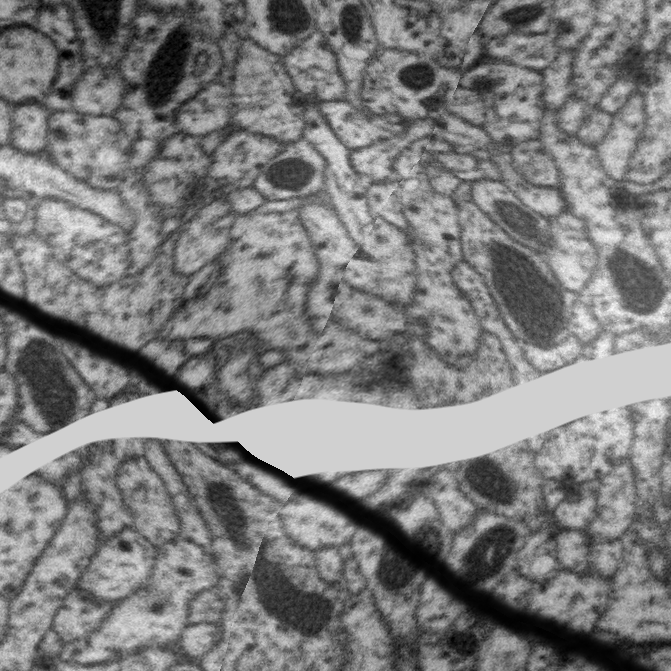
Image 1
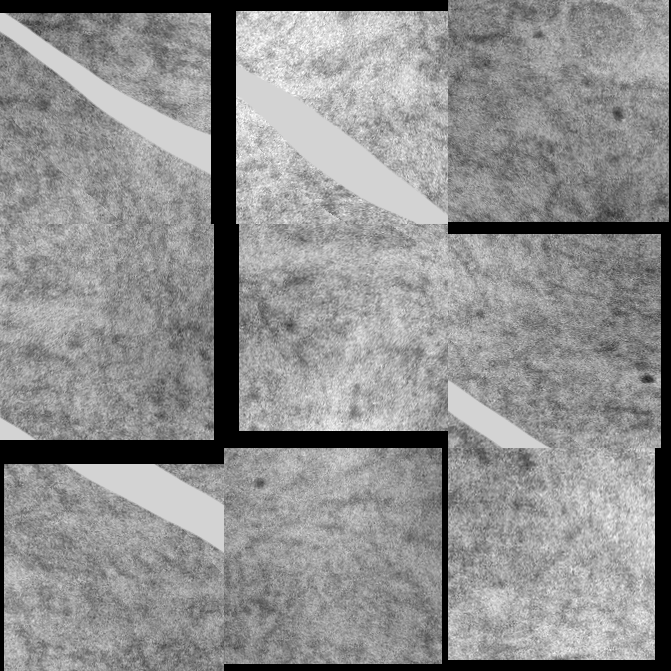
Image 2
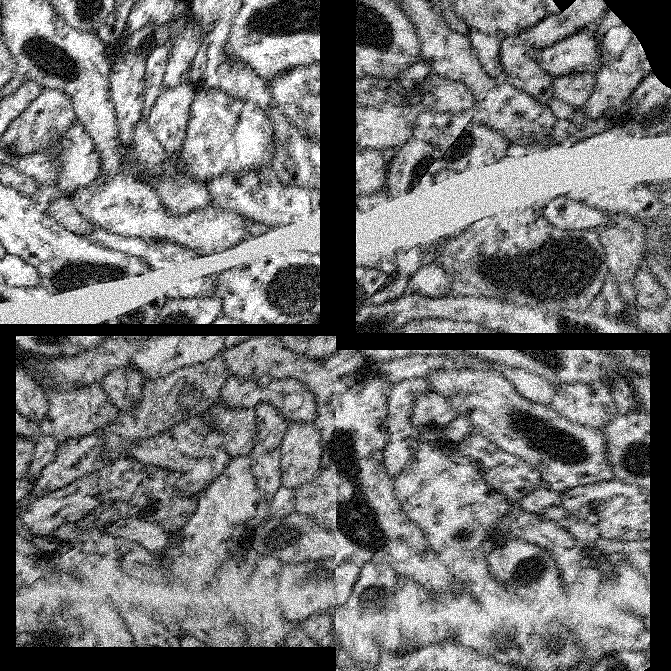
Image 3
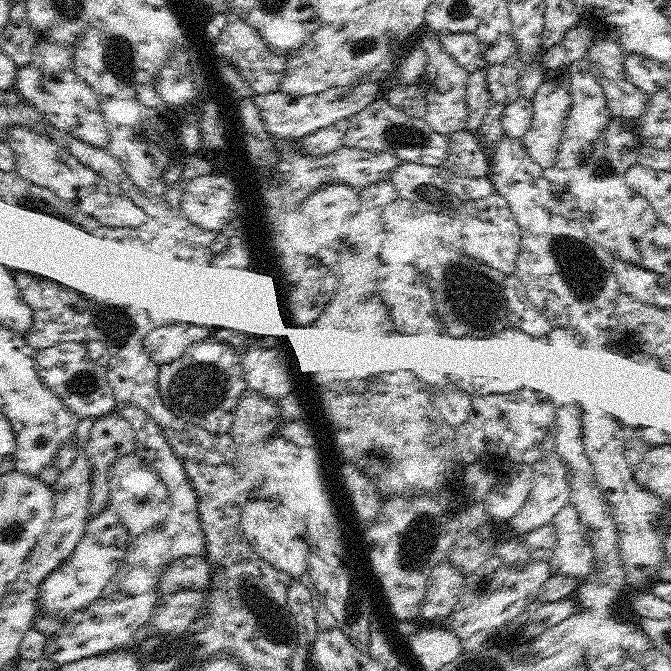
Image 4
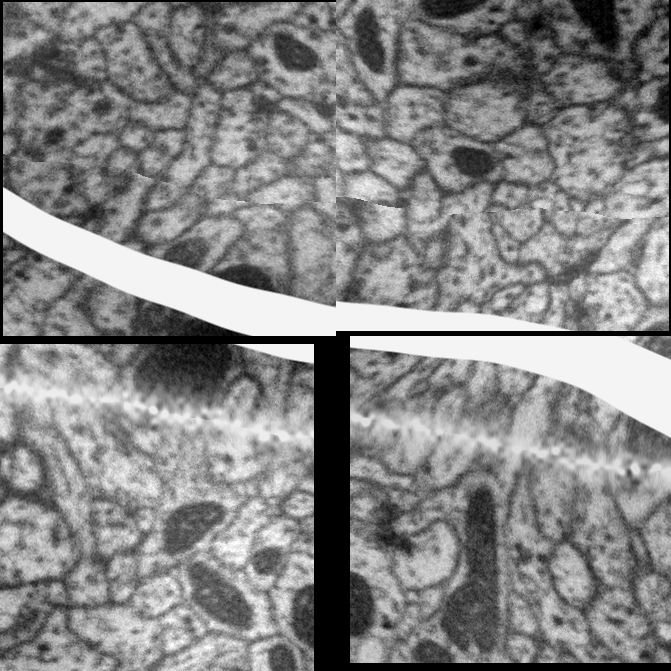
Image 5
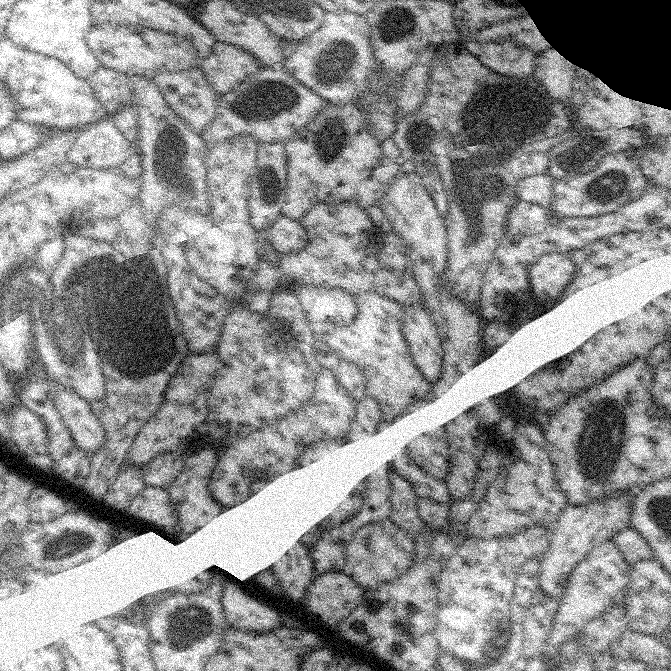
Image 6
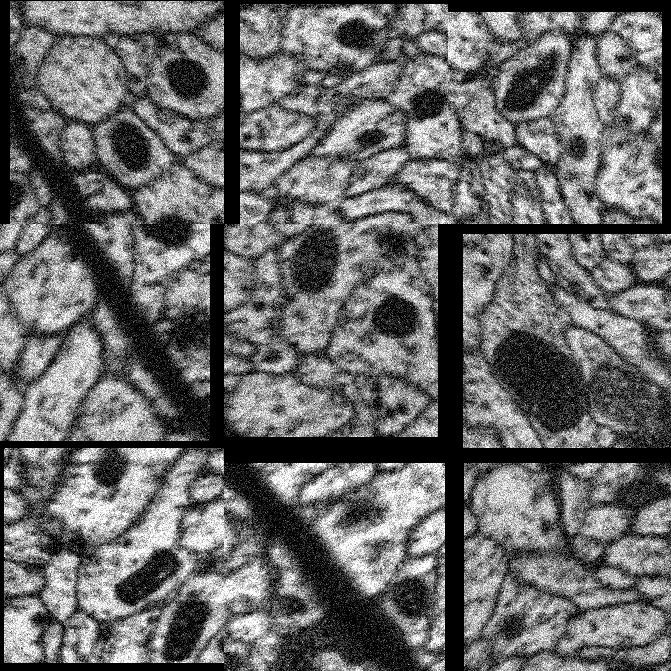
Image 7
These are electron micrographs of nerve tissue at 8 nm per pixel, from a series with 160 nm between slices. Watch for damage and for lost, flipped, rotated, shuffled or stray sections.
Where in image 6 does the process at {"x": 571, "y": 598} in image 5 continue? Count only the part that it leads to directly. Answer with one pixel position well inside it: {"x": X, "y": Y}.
{"x": 549, "y": 277}

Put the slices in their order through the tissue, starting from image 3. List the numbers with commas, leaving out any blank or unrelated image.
3, 2, 4, 1, 5, 6, 7

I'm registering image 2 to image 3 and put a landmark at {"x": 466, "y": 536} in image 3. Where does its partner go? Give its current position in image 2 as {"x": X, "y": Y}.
{"x": 470, "y": 595}

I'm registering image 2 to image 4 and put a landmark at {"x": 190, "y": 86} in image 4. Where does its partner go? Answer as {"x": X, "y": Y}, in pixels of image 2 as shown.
{"x": 638, "y": 374}

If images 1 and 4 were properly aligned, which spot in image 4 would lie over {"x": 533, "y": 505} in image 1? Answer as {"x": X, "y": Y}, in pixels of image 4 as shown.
{"x": 458, "y": 489}

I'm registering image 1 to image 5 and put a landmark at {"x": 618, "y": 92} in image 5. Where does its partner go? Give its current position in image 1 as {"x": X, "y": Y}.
{"x": 153, "y": 123}

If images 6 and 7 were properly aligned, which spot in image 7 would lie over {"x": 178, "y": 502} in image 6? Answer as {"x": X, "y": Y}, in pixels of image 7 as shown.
{"x": 431, "y": 201}

